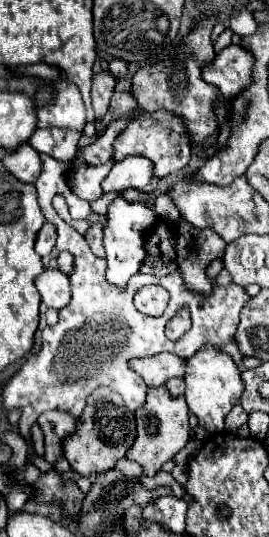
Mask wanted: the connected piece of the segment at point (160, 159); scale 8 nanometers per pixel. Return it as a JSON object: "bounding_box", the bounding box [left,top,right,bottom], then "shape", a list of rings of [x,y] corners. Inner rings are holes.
{"bounding_box":[114,111,190,177],"shape":[[[156,111],[156,113],[140,113],[138,119],[134,119],[114,141],[114,159],[124,159],[126,155],[144,155],[146,159],[152,159],[156,177],[166,177],[170,173],[176,173],[184,169],[190,161],[190,141],[184,129],[182,119],[168,111]],[[154,115],[164,115],[162,121],[154,121]],[[182,139],[182,141],[180,141]]]}

